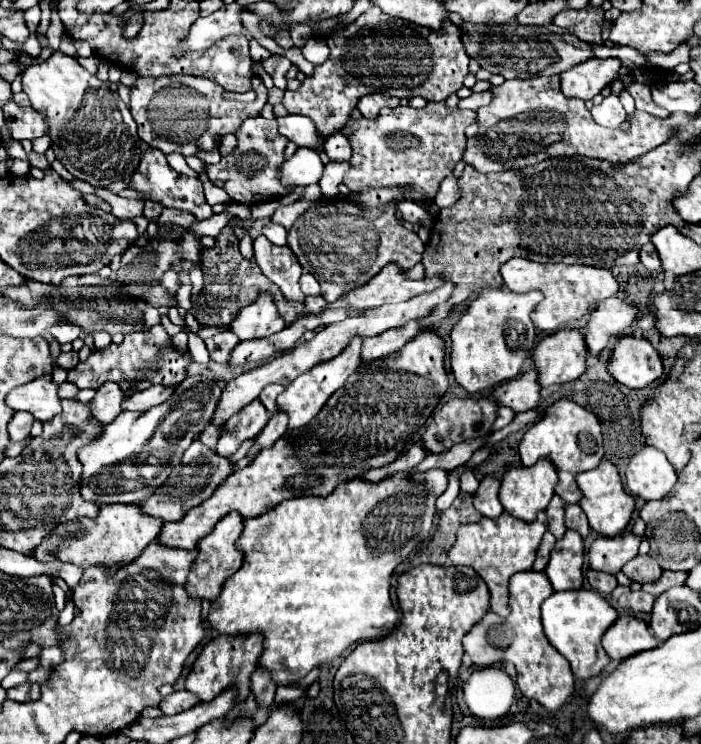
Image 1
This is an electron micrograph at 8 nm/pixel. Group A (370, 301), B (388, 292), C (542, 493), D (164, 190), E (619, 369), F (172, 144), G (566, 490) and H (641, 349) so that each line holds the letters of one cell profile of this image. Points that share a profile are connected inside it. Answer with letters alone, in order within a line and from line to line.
A B
C
D
E H
F
G

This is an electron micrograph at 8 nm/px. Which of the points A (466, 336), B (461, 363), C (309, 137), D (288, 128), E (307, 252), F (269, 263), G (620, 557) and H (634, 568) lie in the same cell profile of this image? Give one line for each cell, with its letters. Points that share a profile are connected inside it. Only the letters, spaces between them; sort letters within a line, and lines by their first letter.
A B
C D
E
F
G
H

